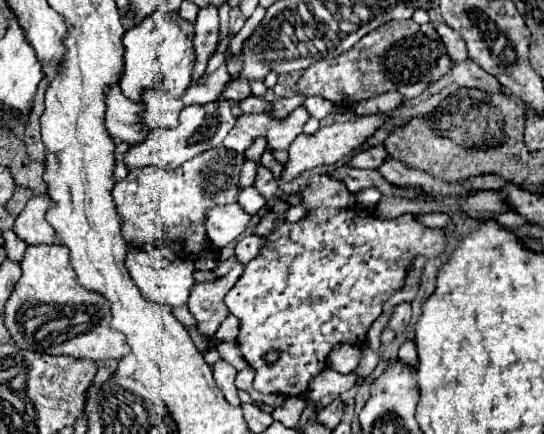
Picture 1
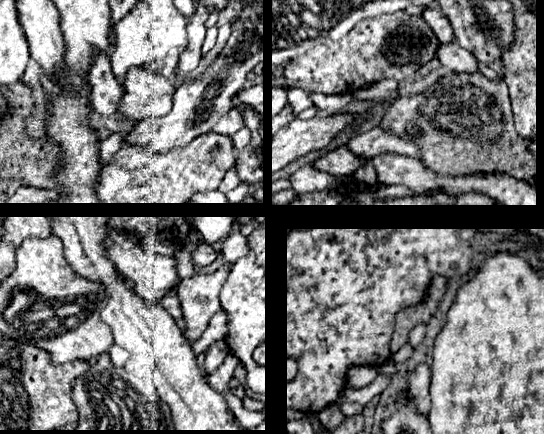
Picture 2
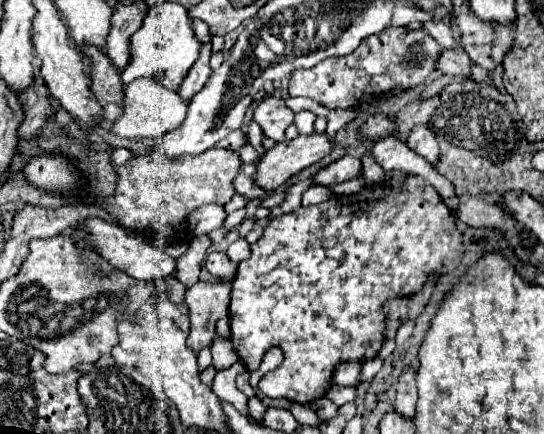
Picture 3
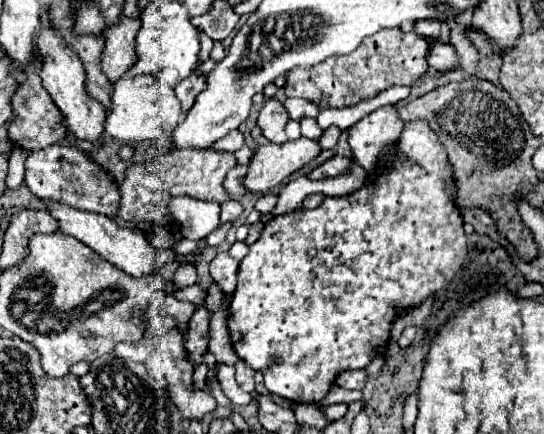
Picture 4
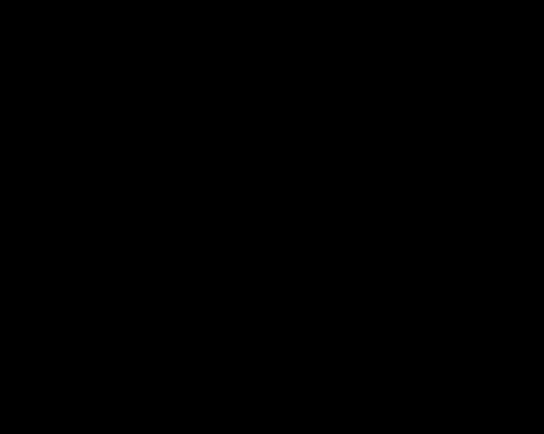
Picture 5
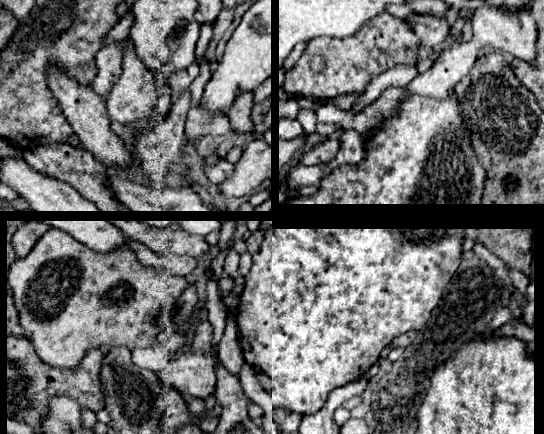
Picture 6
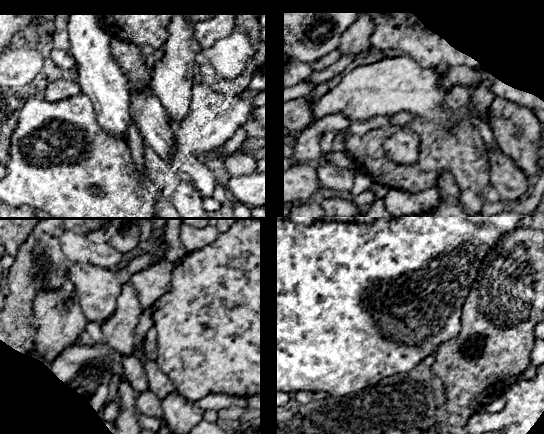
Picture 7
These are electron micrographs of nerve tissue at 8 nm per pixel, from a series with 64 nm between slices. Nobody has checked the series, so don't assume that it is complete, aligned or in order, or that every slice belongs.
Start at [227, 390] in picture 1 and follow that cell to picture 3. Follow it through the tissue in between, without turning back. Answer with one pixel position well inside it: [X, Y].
[223, 354]

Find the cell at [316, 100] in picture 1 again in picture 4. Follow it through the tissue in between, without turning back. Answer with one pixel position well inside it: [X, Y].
[310, 129]

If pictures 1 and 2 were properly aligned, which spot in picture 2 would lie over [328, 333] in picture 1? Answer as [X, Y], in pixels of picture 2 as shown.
[343, 344]

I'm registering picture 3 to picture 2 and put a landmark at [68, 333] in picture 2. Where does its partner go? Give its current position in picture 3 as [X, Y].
[75, 338]

